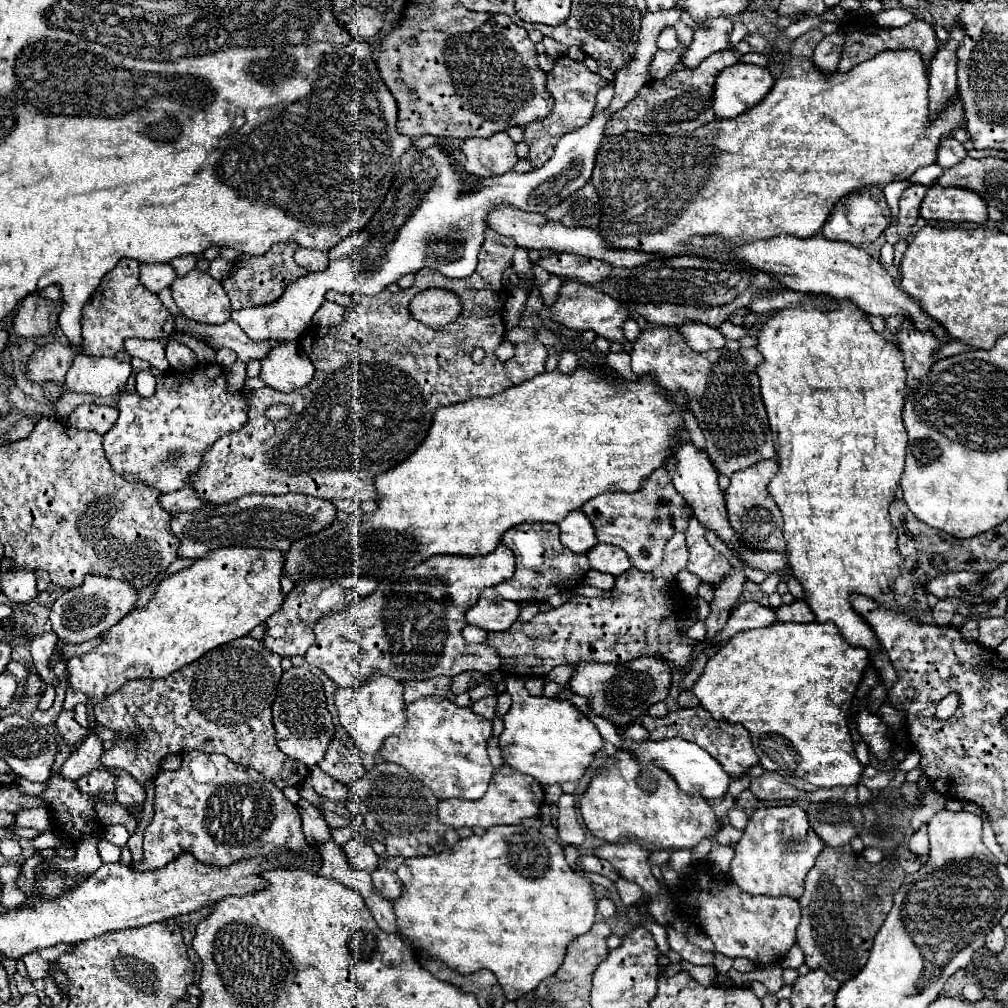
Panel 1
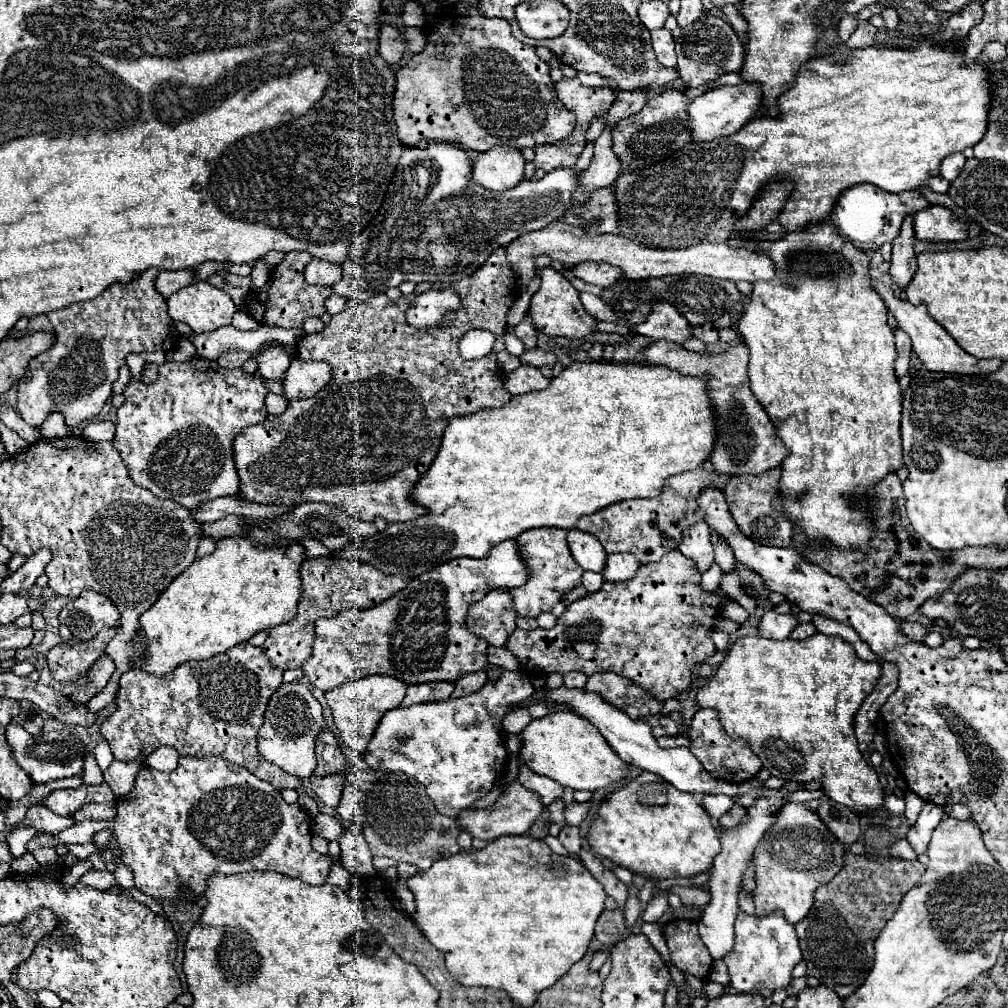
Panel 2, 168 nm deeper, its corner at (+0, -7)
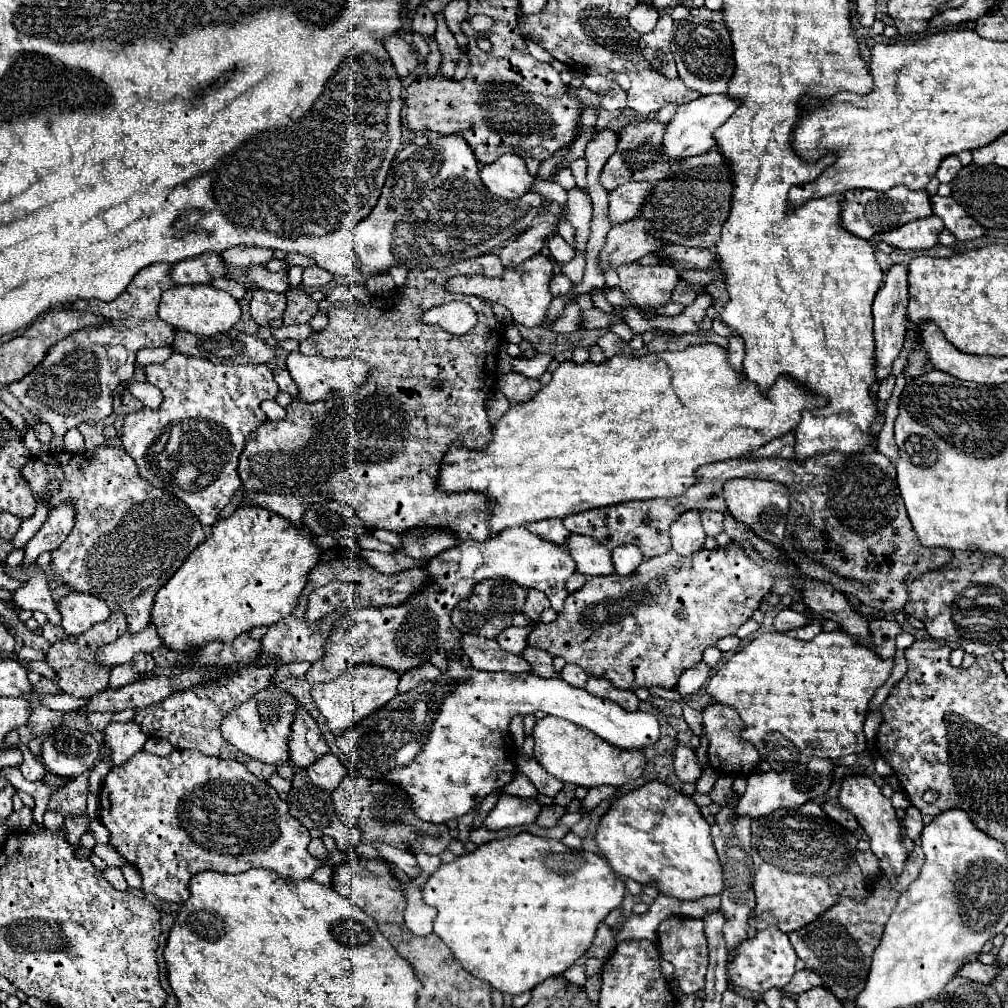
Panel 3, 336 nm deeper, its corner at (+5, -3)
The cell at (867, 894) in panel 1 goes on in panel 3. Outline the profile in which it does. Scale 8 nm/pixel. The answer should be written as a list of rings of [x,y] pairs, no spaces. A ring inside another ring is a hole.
[[[915,846],[909,854],[907,866],[903,874],[897,878],[897,884],[891,886],[887,878],[879,876],[869,886],[869,898],[865,902],[855,902],[849,898],[843,898],[839,904],[835,904],[831,910],[827,910],[821,918],[811,922],[809,926],[795,930],[789,934],[791,946],[797,952],[797,956],[805,962],[805,966],[813,972],[817,972],[823,978],[823,984],[839,998],[839,1000],[855,1000],[859,992],[865,988],[867,974],[871,965],[874,950],[879,945],[883,936],[883,928],[903,894],[903,890],[917,878],[921,864],[925,856],[919,846]]]

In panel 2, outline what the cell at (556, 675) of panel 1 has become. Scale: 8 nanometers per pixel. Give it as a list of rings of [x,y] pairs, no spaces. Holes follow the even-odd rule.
[[[570,672],[568,676],[564,676],[564,686],[566,688],[584,688],[584,684],[586,684],[586,674],[582,674],[582,672]]]

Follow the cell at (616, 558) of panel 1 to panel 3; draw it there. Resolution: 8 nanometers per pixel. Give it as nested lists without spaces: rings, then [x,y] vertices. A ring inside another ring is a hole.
[[[621,544],[613,550],[613,564],[619,576],[629,576],[643,560],[645,556],[633,544]]]

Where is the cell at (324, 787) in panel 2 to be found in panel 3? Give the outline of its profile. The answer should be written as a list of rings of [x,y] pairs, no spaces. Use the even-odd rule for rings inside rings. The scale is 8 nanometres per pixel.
[[[331,752],[321,756],[317,762],[307,766],[305,770],[307,770],[309,782],[319,786],[319,788],[325,788],[327,792],[331,792],[341,782],[341,778],[347,774],[347,770],[341,764],[341,760]]]

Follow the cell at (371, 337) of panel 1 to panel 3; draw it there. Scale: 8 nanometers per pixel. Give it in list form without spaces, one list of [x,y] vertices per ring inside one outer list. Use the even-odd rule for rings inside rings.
[[[483,254],[483,256],[475,256],[475,258],[469,258],[469,260],[463,260],[463,262],[457,262],[457,264],[451,264],[449,268],[443,268],[443,270],[435,270],[435,268],[429,268],[429,270],[411,270],[409,272],[409,284],[405,286],[405,290],[397,292],[393,298],[373,298],[369,294],[369,290],[365,286],[335,286],[329,290],[329,296],[327,300],[329,302],[351,302],[349,306],[345,308],[329,308],[329,326],[321,332],[315,332],[311,338],[303,340],[301,342],[301,352],[303,354],[321,354],[325,358],[359,358],[363,362],[369,364],[371,368],[371,376],[367,380],[365,386],[361,386],[359,390],[355,390],[349,398],[343,398],[341,402],[339,400],[325,400],[325,402],[301,402],[299,398],[295,398],[289,406],[287,406],[287,418],[285,420],[279,420],[279,422],[271,422],[267,420],[265,424],[261,424],[257,428],[255,434],[251,434],[245,442],[245,450],[241,454],[241,460],[239,460],[239,476],[241,476],[241,482],[245,486],[247,492],[267,492],[267,494],[325,494],[325,496],[331,496],[333,500],[341,500],[341,502],[347,502],[349,506],[353,506],[361,518],[361,522],[369,528],[369,530],[377,530],[377,528],[383,528],[383,530],[391,530],[391,532],[409,532],[413,528],[439,528],[439,530],[447,530],[447,532],[453,532],[455,538],[459,542],[465,542],[465,540],[479,540],[479,542],[485,542],[491,538],[491,528],[489,528],[489,518],[491,518],[491,504],[489,504],[489,498],[485,494],[477,494],[477,492],[453,492],[453,494],[443,494],[437,486],[437,480],[439,480],[439,466],[441,466],[441,460],[443,456],[447,454],[447,450],[451,446],[463,446],[463,448],[469,448],[469,450],[483,450],[491,438],[493,438],[493,432],[491,432],[491,426],[487,422],[487,410],[485,410],[485,402],[489,400],[489,394],[493,394],[495,390],[495,364],[497,362],[497,354],[499,354],[499,346],[501,346],[501,340],[503,340],[503,324],[495,318],[493,310],[491,310],[491,304],[485,302],[485,300],[479,300],[475,296],[463,296],[463,294],[449,294],[443,284],[451,278],[451,276],[457,276],[457,274],[487,274],[487,276],[501,276],[503,274],[503,264],[501,260],[495,256],[495,254]],[[451,300],[461,300],[461,302],[467,302],[471,304],[471,308],[477,312],[479,320],[477,324],[463,336],[453,336],[453,334],[447,334],[447,330],[443,330],[441,326],[433,326],[433,324],[423,324],[421,322],[421,314],[423,310],[429,310],[433,306],[441,306],[441,304],[447,304]],[[431,380],[441,380],[441,386],[439,388],[431,388]]]

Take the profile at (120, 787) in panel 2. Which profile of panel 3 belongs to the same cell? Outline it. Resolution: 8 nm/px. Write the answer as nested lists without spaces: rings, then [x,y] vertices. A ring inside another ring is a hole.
[[[111,722],[105,728],[105,740],[111,748],[111,760],[113,766],[123,764],[129,760],[135,752],[143,750],[143,744],[147,742],[147,734],[139,728],[139,722]]]

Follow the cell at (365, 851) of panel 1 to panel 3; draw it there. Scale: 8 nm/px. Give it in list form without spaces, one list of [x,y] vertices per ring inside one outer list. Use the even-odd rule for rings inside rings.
[[[305,782],[301,788],[291,788],[289,792],[279,794],[287,806],[291,816],[299,818],[305,828],[319,828],[323,834],[333,836],[337,848],[353,854],[359,846],[359,830],[355,826],[345,826],[335,808],[331,808],[331,794],[319,786]]]

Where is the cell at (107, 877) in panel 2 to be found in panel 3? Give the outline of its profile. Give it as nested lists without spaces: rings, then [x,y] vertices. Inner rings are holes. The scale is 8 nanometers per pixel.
[[[105,868],[105,870],[103,870],[103,876],[107,878],[107,882],[109,882],[115,890],[121,890],[121,892],[127,890],[127,882],[125,882],[125,878],[123,878],[121,868]]]

